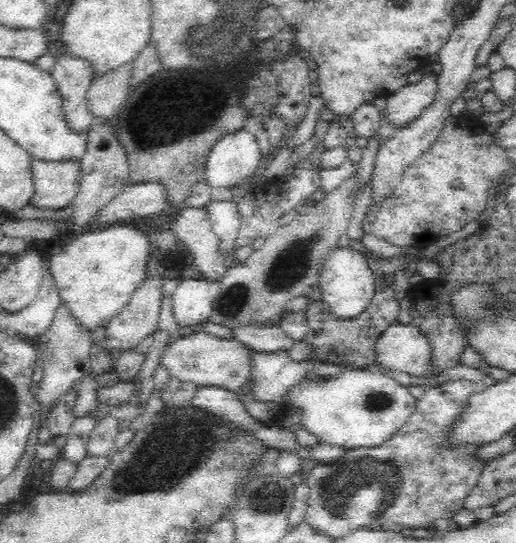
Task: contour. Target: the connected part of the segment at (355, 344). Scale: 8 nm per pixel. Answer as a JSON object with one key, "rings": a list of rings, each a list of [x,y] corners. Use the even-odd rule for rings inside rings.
{"rings":[[[393,286],[385,287],[383,291],[376,292],[368,306],[356,317],[341,318],[332,314],[327,305],[320,301],[308,301],[304,307],[307,331],[302,338],[310,349],[310,361],[328,361],[328,363],[356,365],[364,368],[372,365],[372,341],[388,327],[396,317],[399,301],[394,297]]]}

